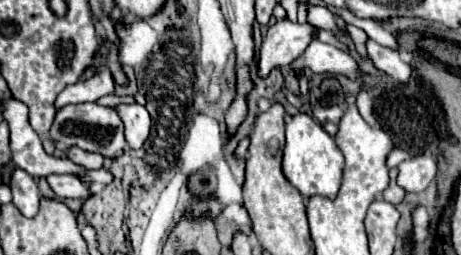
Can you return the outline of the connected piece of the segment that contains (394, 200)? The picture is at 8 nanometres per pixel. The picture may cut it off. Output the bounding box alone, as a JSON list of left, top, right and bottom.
[382,168,404,204]

